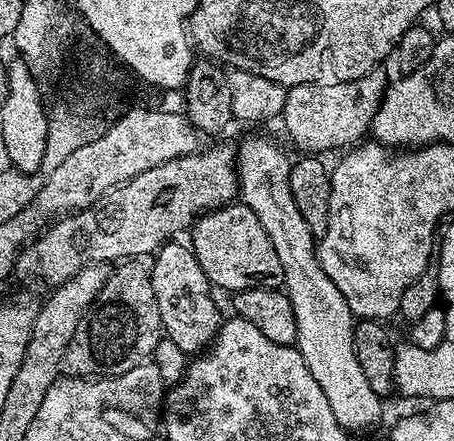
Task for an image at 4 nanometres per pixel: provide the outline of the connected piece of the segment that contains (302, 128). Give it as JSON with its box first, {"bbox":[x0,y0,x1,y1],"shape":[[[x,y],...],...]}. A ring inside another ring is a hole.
{"bbox":[282,68,386,156],"shape":[[[380,68],[349,82],[291,87],[282,115],[284,130],[288,133],[289,140],[298,149],[304,150],[300,152],[308,156],[320,156],[323,155],[323,150],[336,150],[339,146],[351,147],[359,143],[365,137],[363,134],[369,131],[372,117],[384,98],[385,89],[386,74]]]}

